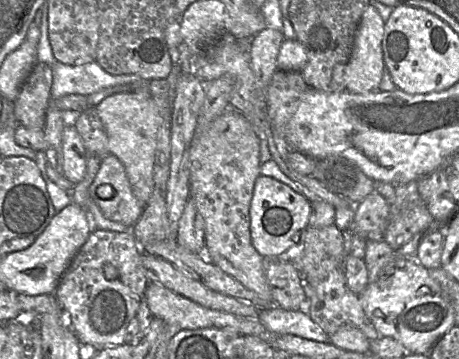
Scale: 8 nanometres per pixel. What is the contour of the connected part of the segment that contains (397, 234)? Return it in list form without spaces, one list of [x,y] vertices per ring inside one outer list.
[[[416,181],[408,182],[396,188],[393,188],[392,184],[379,182],[375,184],[377,186],[376,191],[385,198],[389,206],[388,224],[383,241],[394,250],[401,248],[414,235],[423,232],[435,221],[419,195]]]

